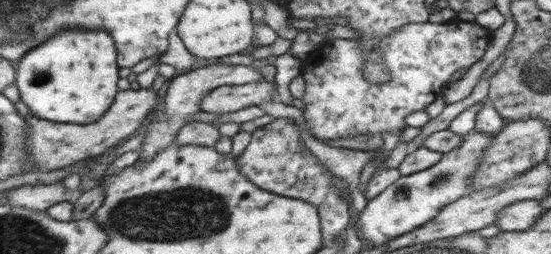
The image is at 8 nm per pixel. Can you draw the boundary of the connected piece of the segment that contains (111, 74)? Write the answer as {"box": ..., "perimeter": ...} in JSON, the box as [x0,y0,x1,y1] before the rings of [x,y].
{"box":[17,31,120,125],"perimeter":[[[62,31],[17,63],[21,99],[40,119],[80,125],[97,122],[120,93],[118,57],[114,37],[108,31]]]}

